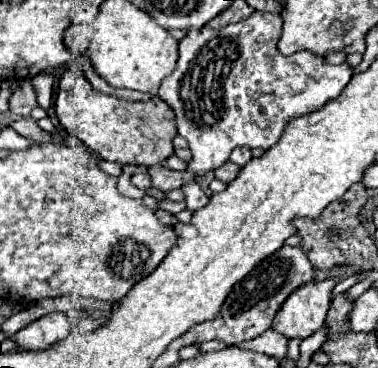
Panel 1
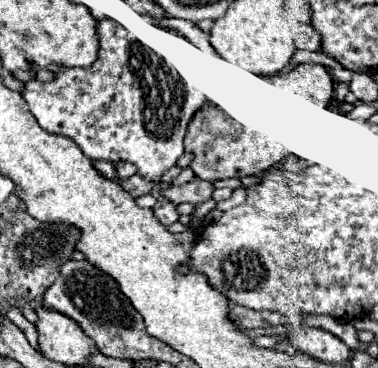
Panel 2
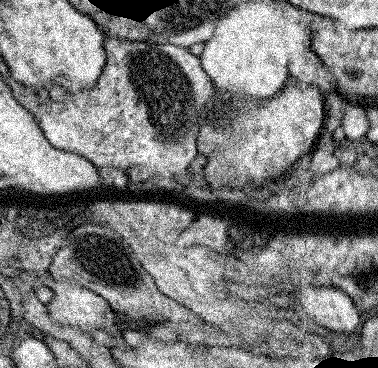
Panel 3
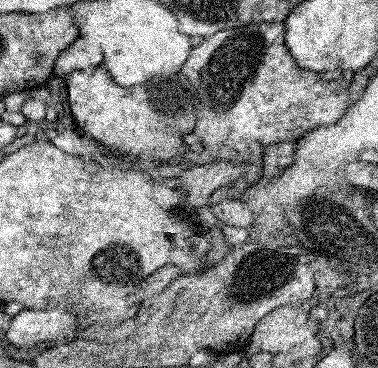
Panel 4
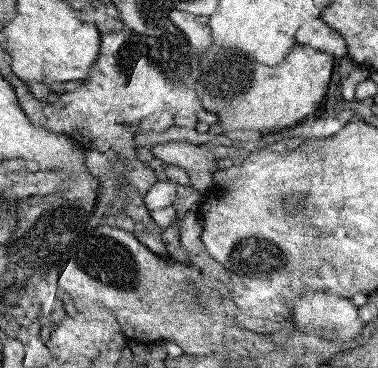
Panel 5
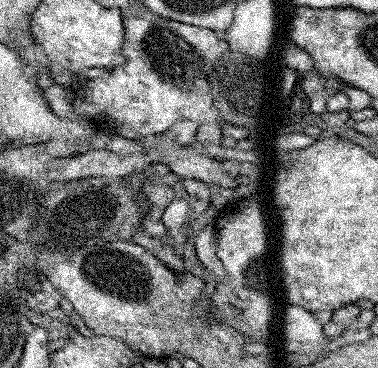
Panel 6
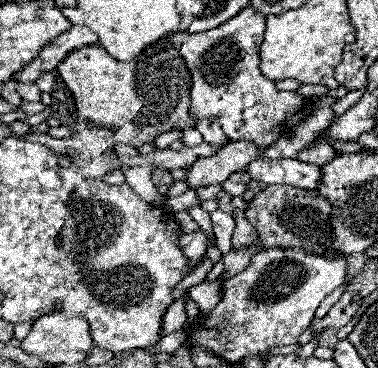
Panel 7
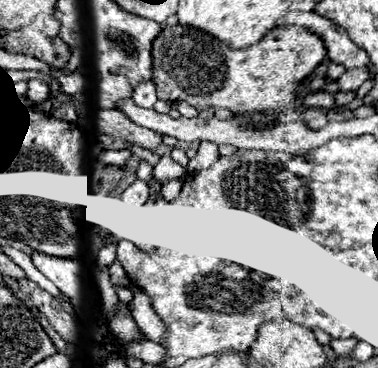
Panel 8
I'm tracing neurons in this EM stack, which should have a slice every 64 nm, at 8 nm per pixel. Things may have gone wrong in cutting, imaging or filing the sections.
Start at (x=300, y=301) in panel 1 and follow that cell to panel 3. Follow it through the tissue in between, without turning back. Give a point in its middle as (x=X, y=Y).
(x=75, y=305)

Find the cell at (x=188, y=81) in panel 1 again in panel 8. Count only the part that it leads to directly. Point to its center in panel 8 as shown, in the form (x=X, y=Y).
(x=119, y=41)

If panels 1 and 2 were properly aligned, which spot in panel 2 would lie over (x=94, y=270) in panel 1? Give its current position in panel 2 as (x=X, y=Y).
(x=277, y=279)

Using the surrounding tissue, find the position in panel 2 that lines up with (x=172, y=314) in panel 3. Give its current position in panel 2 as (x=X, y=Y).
(x=160, y=358)

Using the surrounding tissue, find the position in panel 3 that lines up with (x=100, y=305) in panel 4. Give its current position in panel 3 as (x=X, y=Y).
(x=264, y=280)

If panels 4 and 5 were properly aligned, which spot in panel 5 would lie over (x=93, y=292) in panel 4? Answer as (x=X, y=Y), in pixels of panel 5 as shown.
(x=278, y=282)

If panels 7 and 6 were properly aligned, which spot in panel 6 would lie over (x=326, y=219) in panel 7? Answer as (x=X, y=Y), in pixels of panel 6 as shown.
(x=57, y=210)

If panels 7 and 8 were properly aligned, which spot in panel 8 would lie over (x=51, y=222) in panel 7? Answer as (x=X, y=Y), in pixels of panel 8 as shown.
(x=328, y=214)

